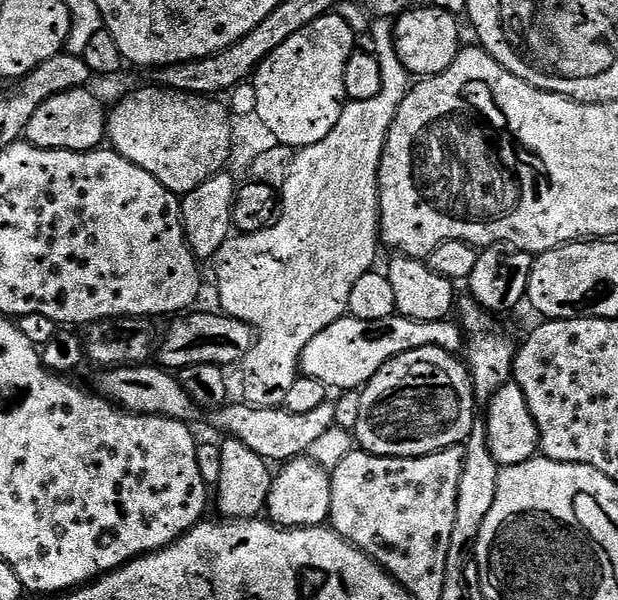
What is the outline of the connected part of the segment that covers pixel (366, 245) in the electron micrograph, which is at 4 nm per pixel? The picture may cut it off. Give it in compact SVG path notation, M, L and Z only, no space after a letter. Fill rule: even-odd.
M375 20L371 26L371 42L381 68L381 88L377 94L371 100L348 101L329 136L317 144L302 147L292 157L289 174L281 188L281 205L270 226L256 234L231 236L213 257L218 309L229 318L241 320L255 332L255 341L241 363L243 394L247 397L244 399L253 406L282 407L285 392L295 383L299 356L305 344L309 344L317 332L329 328L329 324L347 314L353 284L374 267L371 265L375 262L375 253L381 250L379 163L393 116L407 95L409 75L395 51L390 21Z

